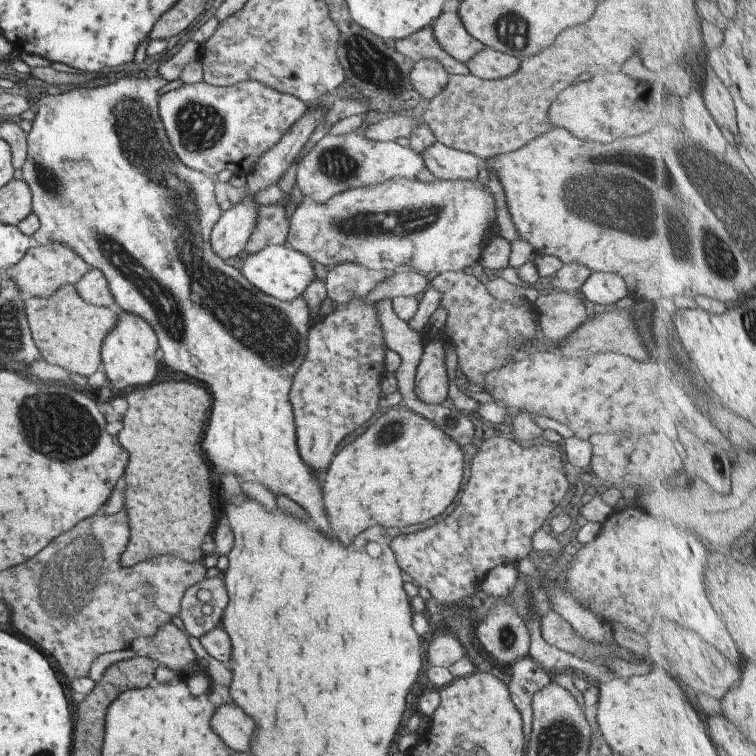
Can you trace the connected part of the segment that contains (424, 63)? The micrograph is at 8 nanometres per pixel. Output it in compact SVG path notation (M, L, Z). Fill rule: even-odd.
M431 57L417 61L410 72L410 81L425 102L437 96L449 80L450 76L441 62Z

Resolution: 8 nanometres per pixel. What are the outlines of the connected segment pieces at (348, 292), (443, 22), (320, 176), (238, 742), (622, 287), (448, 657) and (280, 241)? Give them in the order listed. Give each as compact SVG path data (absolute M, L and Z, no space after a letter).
M357 263L338 264L330 268L325 277L327 296L339 305L344 305L356 297L364 299L382 282L386 274L383 269L374 271Z
M457 12L442 13L432 27L438 45L458 63L468 64L476 54L486 48L464 29Z
M361 131L344 135L326 134L297 162L295 182L302 194L315 202L324 203L345 189L379 184L394 177L410 179L424 168L420 154L395 141L372 141L365 138Z
M220 706L212 718L212 728L234 752L250 752L250 736L256 724L238 706Z
M592 271L580 293L594 304L613 304L630 295L625 278L615 273Z
M436 634L436 638L429 638L428 645L426 659L436 668L448 668L466 657L466 648L454 634Z
M288 203L259 206L259 220L246 244L244 254L256 253L269 245L284 245L289 230L289 218L284 216L287 205Z

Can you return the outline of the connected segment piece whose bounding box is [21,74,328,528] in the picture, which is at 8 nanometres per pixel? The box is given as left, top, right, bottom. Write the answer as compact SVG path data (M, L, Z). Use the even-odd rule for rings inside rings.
M121 74L117 82L107 86L98 86L98 88L84 88L84 86L62 88L51 95L44 96L34 106L35 118L32 122L32 130L27 134L27 158L21 168L24 182L28 184L32 193L33 213L36 214L40 223L40 228L32 234L32 241L40 245L58 243L67 246L72 252L81 256L82 260L92 269L101 270L106 276L110 293L115 301L115 308L141 317L154 330L159 345L160 361L172 370L201 380L208 386L209 392L212 392L212 410L209 412L210 422L206 423L208 428L206 428L202 446L204 446L206 456L210 458L210 462L216 466L220 474L232 472L232 474L240 474L244 481L260 482L268 486L275 496L283 494L301 505L318 528L328 528L321 490L322 478L318 478L317 472L299 456L293 411L289 404L293 375L308 354L305 338L310 326L310 315L307 302L302 296L292 301L280 301L260 293L244 279L236 263L226 262L213 252L211 230L222 215L220 202L217 201L214 193L215 178L185 166L170 145L160 121L155 97L167 81L161 75L156 75L154 78L147 78L144 74L139 74L137 77L128 76Z

